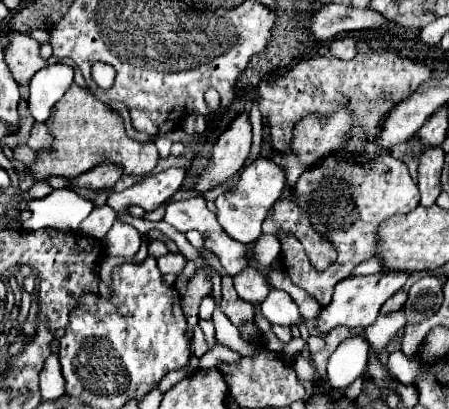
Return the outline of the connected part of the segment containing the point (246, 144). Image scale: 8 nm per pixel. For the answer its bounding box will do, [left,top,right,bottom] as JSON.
[193,113,251,193]

